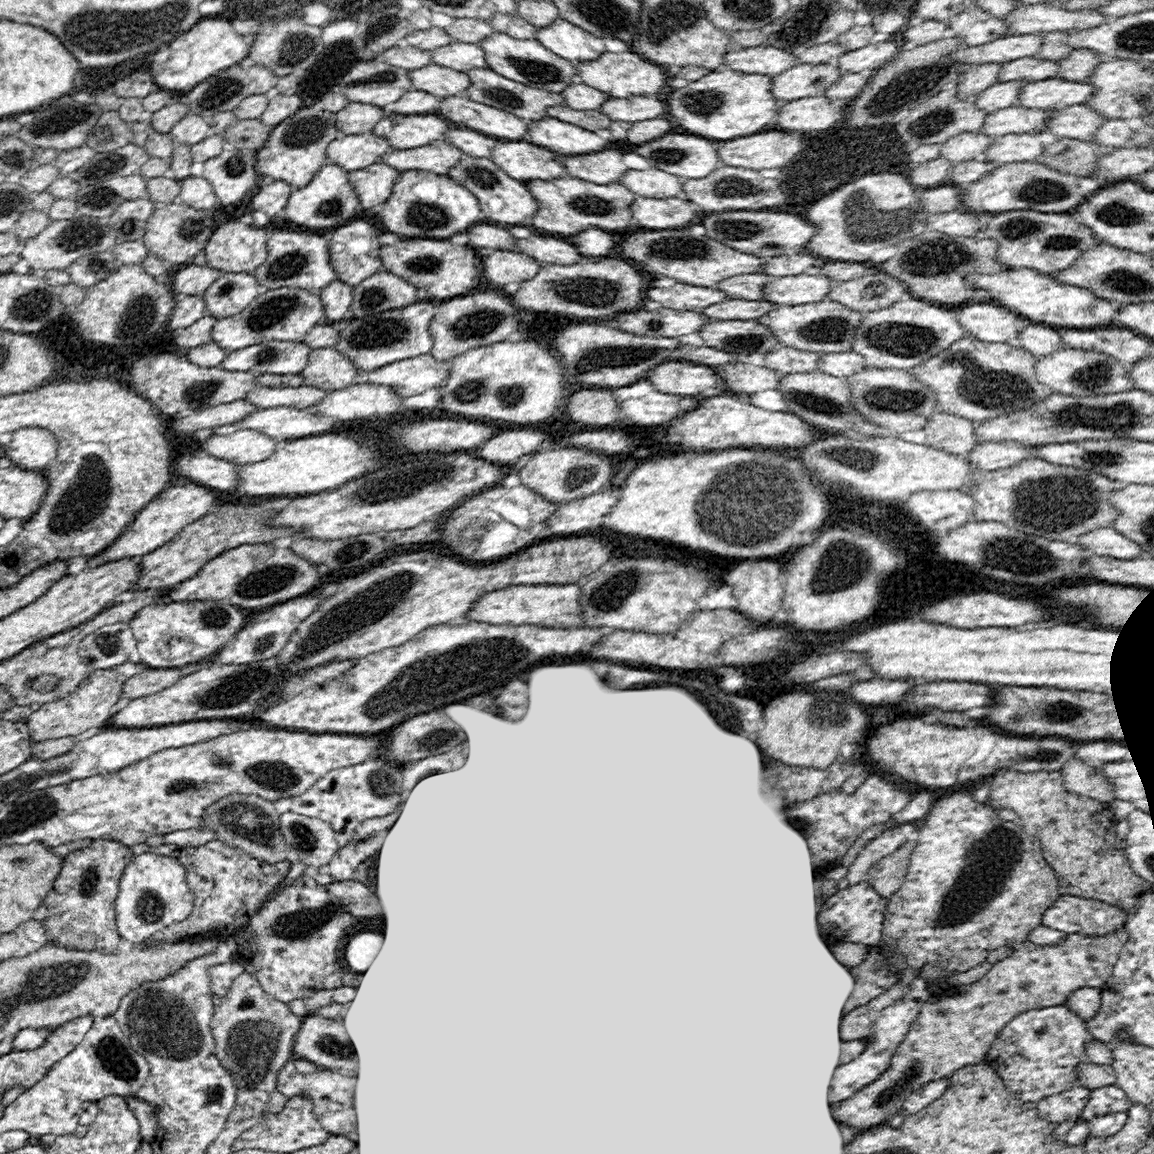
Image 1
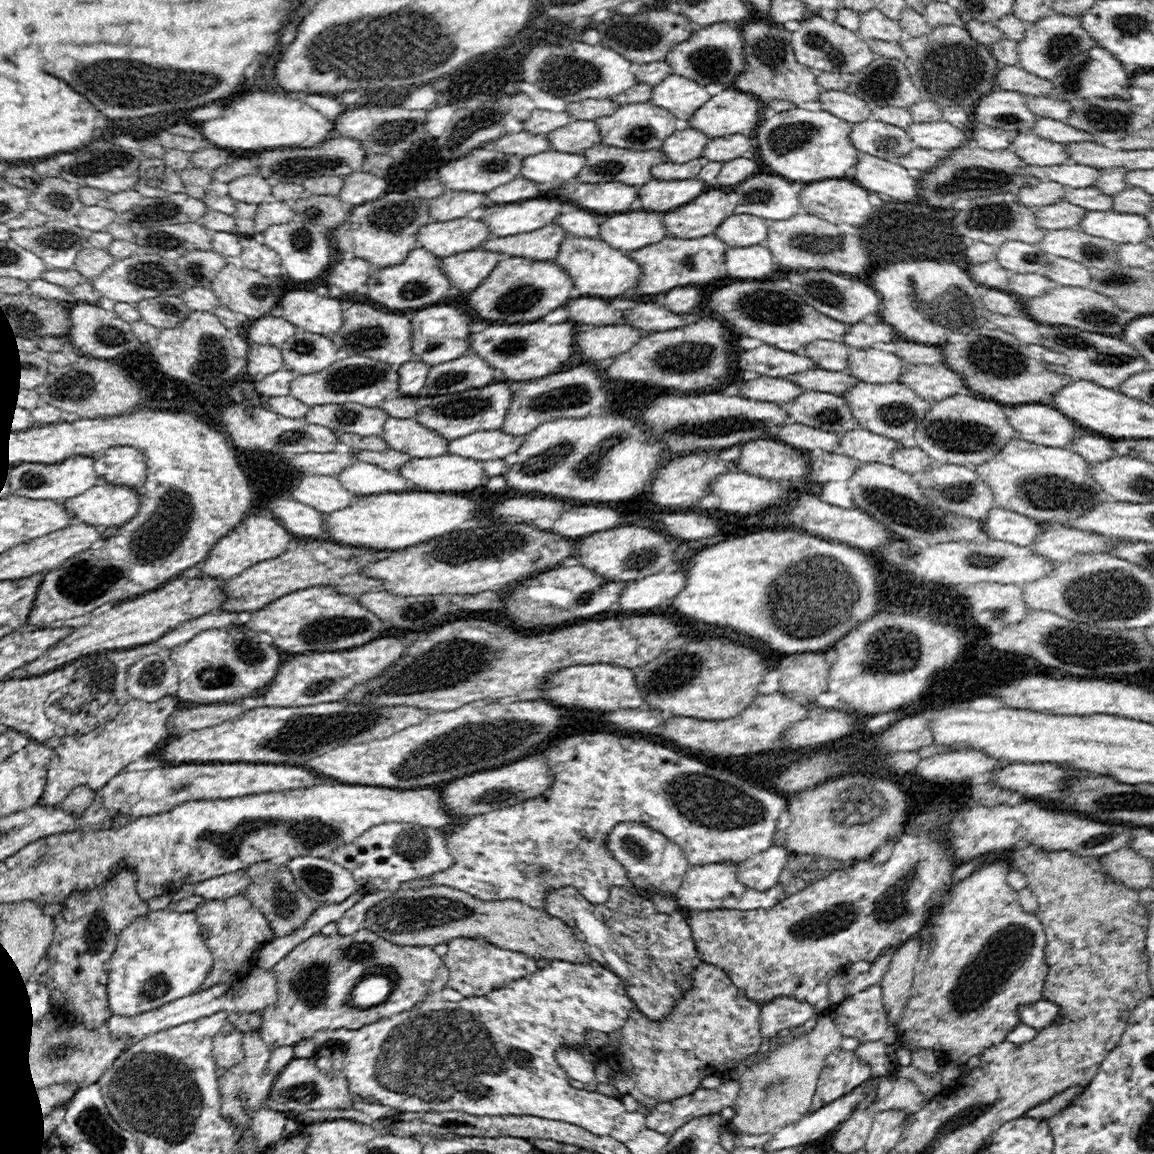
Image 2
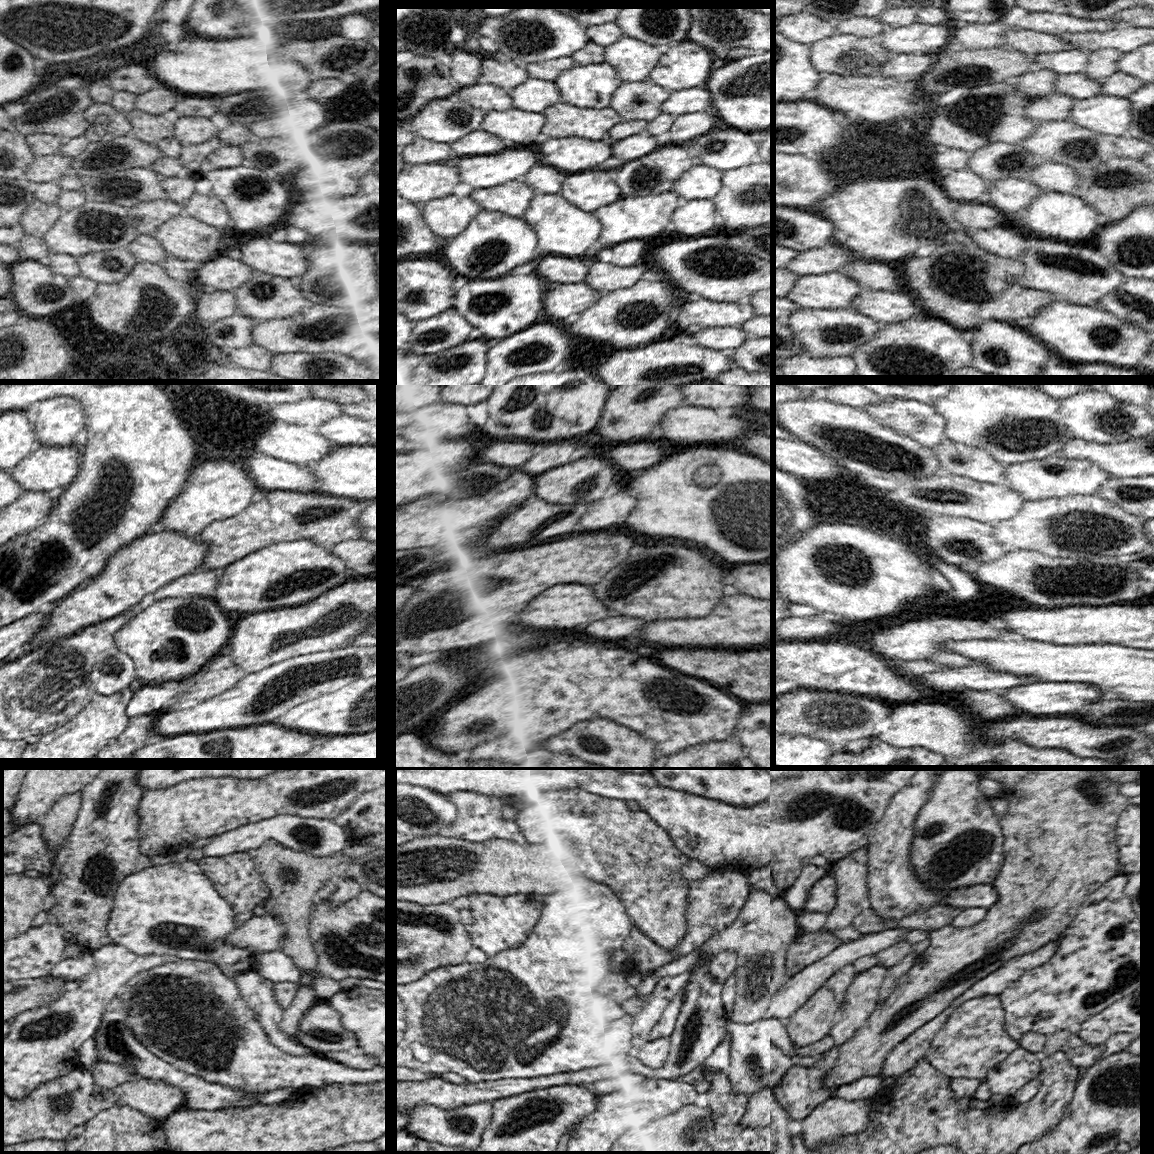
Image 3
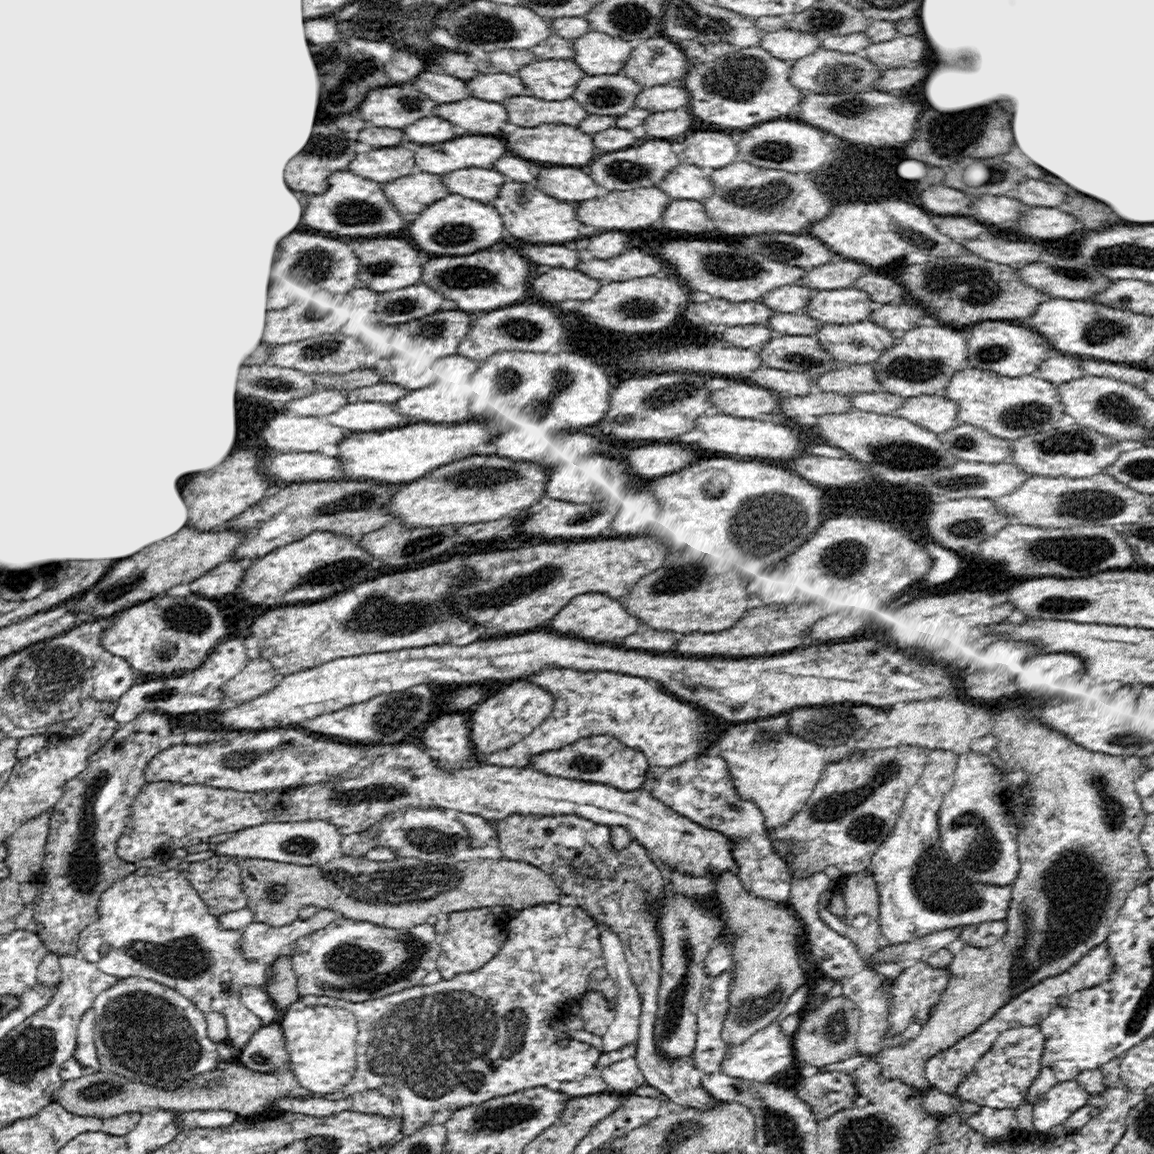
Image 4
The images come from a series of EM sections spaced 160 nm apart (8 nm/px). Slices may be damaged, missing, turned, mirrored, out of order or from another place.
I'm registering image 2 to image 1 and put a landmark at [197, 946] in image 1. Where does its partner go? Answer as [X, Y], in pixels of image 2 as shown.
[202, 1005]

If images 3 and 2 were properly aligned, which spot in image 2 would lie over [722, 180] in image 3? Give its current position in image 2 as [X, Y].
[780, 234]

